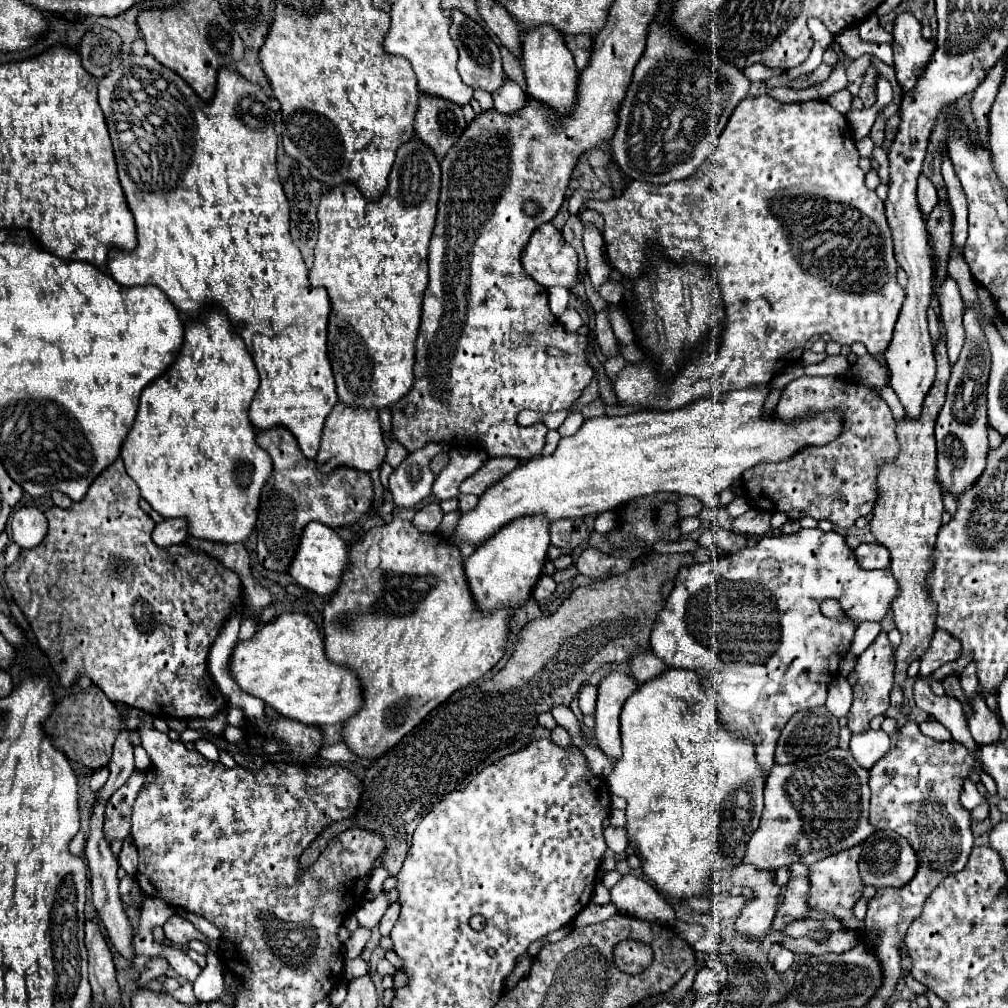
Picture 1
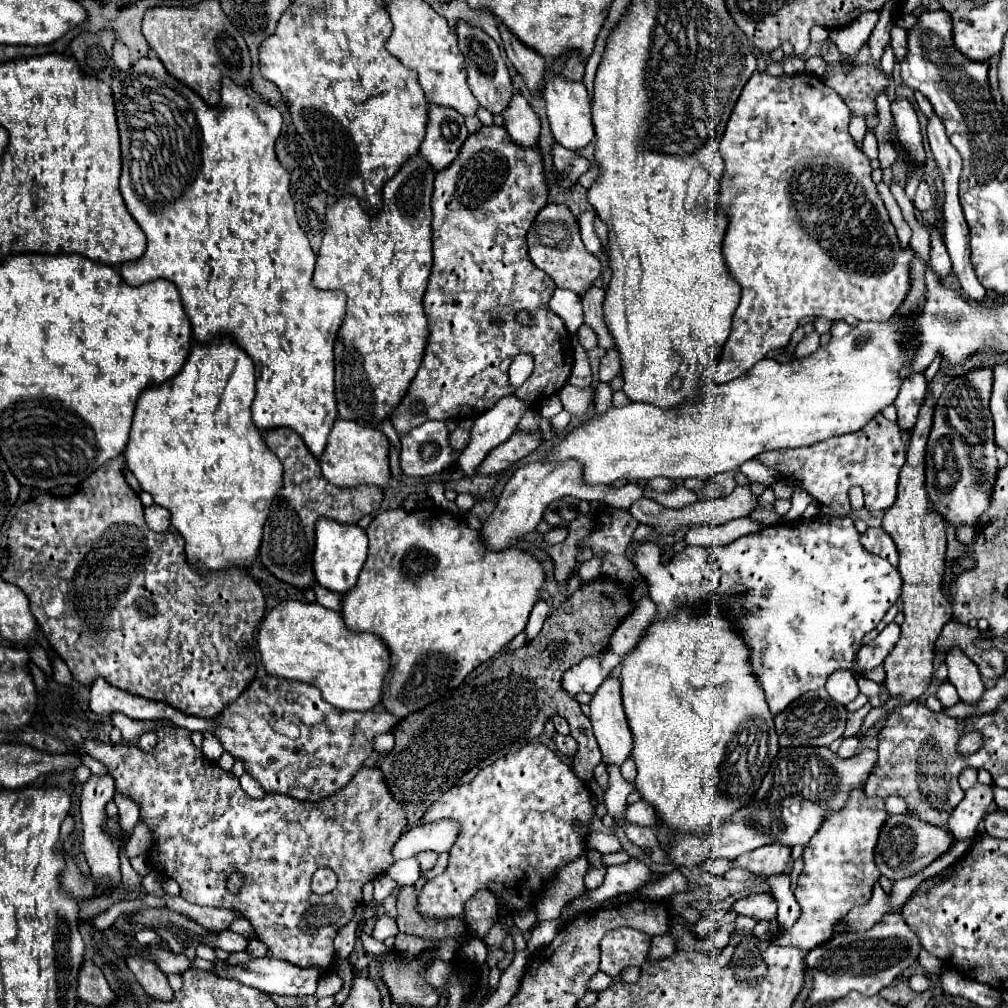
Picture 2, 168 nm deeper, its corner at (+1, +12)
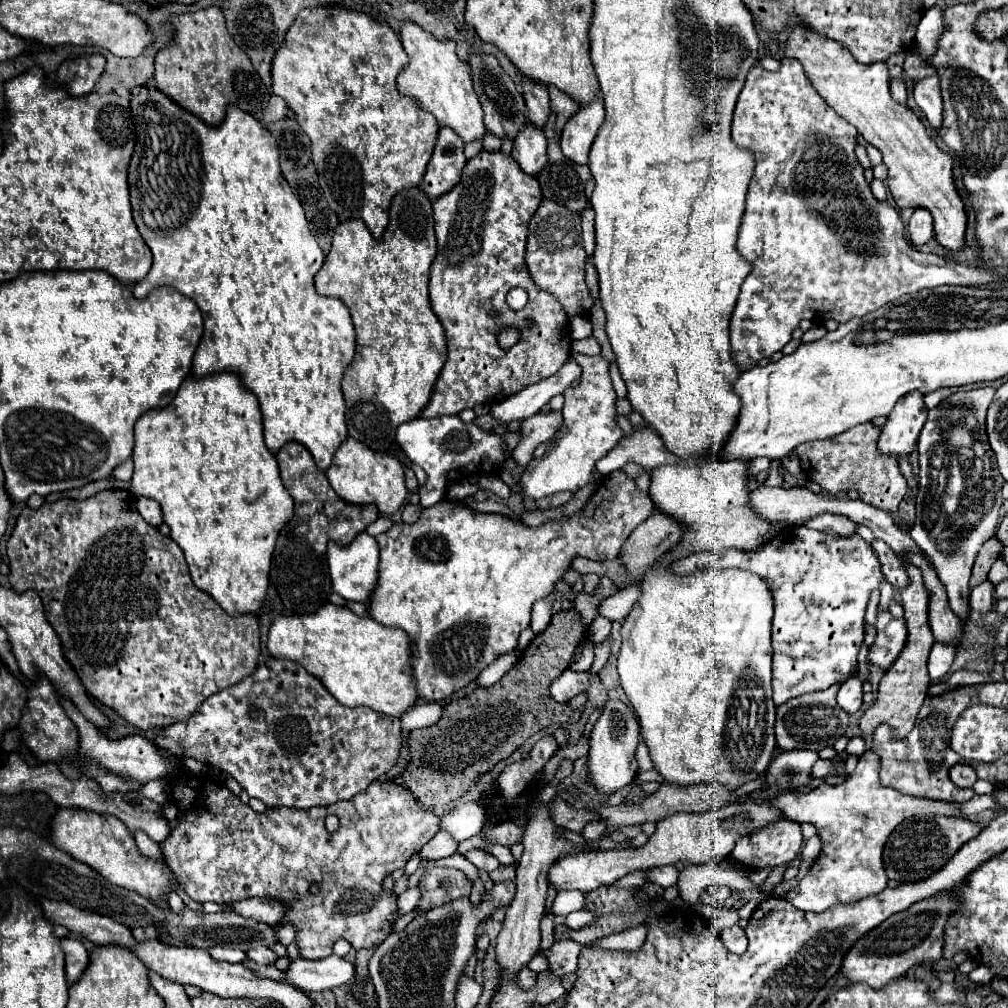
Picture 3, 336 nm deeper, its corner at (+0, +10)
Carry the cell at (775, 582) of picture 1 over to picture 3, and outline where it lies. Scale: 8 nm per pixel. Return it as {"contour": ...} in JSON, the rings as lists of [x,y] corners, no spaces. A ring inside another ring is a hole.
{"contour":[[[795,525],[795,527],[785,527],[781,529],[771,541],[767,541],[761,551],[737,551],[737,549],[727,549],[727,551],[721,551],[721,553],[711,553],[711,551],[703,551],[703,553],[693,553],[681,561],[675,561],[673,563],[673,571],[675,573],[691,573],[691,571],[697,571],[697,569],[705,569],[705,567],[727,567],[727,569],[743,569],[743,571],[751,571],[755,575],[759,575],[773,591],[773,601],[775,601],[775,615],[773,615],[773,701],[775,705],[781,705],[785,703],[787,699],[793,699],[793,697],[799,697],[803,693],[813,693],[813,691],[823,691],[827,689],[829,685],[845,679],[851,675],[853,667],[857,665],[857,653],[859,653],[859,647],[863,643],[863,637],[865,637],[865,631],[863,631],[863,619],[865,619],[865,609],[867,609],[867,603],[869,603],[869,595],[873,589],[879,589],[879,581],[883,579],[883,573],[881,573],[881,565],[879,565],[879,559],[877,555],[871,551],[871,545],[867,541],[863,541],[859,535],[853,535],[853,537],[833,537],[833,535],[825,535],[821,531],[813,531],[813,529],[807,529],[803,525]]]}

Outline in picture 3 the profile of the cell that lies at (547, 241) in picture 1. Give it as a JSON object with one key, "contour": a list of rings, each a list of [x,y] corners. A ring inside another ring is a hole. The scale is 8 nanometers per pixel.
{"contour":[[[543,199],[537,213],[529,221],[525,265],[533,283],[539,289],[555,295],[567,317],[585,315],[593,307],[593,299],[589,295],[589,287],[585,283],[585,271],[583,271],[585,257],[587,255],[581,241],[581,215],[549,199]]]}

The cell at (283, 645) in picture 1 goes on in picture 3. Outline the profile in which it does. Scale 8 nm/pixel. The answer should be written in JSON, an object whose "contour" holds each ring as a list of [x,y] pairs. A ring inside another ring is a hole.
{"contour":[[[327,603],[313,615],[293,615],[285,617],[279,615],[269,631],[267,647],[271,655],[285,657],[295,663],[301,663],[309,673],[319,677],[327,691],[347,707],[369,707],[373,711],[379,711],[383,715],[401,717],[409,707],[417,703],[417,687],[413,679],[413,667],[411,667],[411,639],[403,629],[387,627],[371,617],[359,617],[351,613],[347,607],[339,607],[333,603]]]}

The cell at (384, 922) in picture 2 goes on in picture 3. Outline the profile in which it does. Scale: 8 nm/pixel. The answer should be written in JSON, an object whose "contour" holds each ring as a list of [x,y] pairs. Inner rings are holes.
{"contour":[[[419,885],[409,887],[403,895],[399,895],[399,909],[401,909],[399,913],[405,915],[405,913],[409,913],[411,909],[415,909],[419,899],[421,899],[421,887],[419,887]]]}

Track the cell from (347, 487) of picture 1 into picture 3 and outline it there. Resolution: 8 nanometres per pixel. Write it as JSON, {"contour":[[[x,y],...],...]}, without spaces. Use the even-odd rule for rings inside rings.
{"contour":[[[287,443],[277,455],[281,479],[287,491],[295,501],[295,519],[285,527],[277,539],[277,549],[273,555],[271,583],[277,589],[281,603],[295,615],[315,613],[331,595],[331,579],[327,567],[327,543],[335,541],[337,545],[349,545],[359,533],[367,529],[377,517],[379,511],[375,505],[357,507],[337,497],[331,489],[325,473],[317,469],[311,453],[299,443]]]}

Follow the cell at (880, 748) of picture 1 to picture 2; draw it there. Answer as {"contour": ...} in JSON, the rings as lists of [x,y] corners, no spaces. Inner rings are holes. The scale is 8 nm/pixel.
{"contour":[[[856,733],[856,735],[852,735],[852,737],[848,737],[848,739],[844,739],[844,743],[840,745],[840,749],[836,751],[840,757],[852,757],[854,753],[856,753],[856,749],[860,747],[860,743],[864,741],[864,737],[866,735],[862,735],[862,733]]]}

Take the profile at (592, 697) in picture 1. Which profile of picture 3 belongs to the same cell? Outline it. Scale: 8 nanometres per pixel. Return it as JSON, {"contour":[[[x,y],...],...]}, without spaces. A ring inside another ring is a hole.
{"contour":[[[565,669],[565,671],[549,685],[551,697],[553,697],[557,703],[569,703],[575,695],[579,695],[581,691],[587,691],[587,689],[589,689],[589,673],[587,673],[587,671],[577,673],[577,671],[571,671],[571,669]]]}

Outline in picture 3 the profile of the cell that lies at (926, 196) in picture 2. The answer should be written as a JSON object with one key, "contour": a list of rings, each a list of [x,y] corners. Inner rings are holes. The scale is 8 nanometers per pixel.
{"contour":[[[915,209],[907,229],[909,229],[909,245],[911,247],[925,245],[933,237],[933,219],[931,219],[929,211]]]}

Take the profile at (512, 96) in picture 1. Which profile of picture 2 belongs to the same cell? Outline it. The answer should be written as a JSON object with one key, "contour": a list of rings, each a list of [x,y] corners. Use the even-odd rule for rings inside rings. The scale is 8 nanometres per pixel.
{"contour":[[[512,93],[512,101],[508,103],[508,109],[504,109],[502,117],[504,117],[506,131],[518,145],[530,147],[530,145],[538,143],[540,119],[532,111],[532,107],[524,95]]]}

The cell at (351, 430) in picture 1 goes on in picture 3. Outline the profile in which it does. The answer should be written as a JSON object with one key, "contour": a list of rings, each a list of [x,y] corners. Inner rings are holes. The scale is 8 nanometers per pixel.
{"contour":[[[347,439],[333,457],[331,467],[327,469],[327,479],[335,493],[353,505],[375,505],[379,513],[391,515],[405,505],[407,487],[405,487],[405,467],[401,461],[389,455],[379,455],[369,447],[361,445],[355,439]]]}

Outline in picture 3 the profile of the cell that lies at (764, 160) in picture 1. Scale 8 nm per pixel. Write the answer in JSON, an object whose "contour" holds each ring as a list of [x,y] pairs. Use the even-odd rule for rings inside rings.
{"contour":[[[783,57],[781,59],[781,67],[779,71],[765,71],[761,65],[753,65],[747,81],[743,85],[743,91],[739,93],[737,105],[735,105],[735,115],[733,115],[733,129],[731,129],[731,137],[737,145],[747,147],[753,151],[755,155],[755,173],[749,181],[749,191],[747,191],[747,209],[743,215],[743,223],[739,229],[739,239],[737,239],[737,249],[739,253],[753,265],[753,271],[749,273],[749,277],[745,279],[741,293],[739,293],[739,301],[735,305],[735,311],[731,315],[731,347],[733,347],[733,359],[737,361],[737,365],[741,369],[751,369],[755,367],[761,359],[771,357],[775,351],[781,351],[785,343],[791,341],[791,333],[793,329],[799,325],[801,319],[821,319],[823,315],[829,315],[829,319],[835,319],[839,323],[845,323],[853,317],[863,317],[869,311],[875,311],[879,307],[883,307],[889,301],[895,301],[903,295],[913,295],[925,287],[939,287],[939,285],[985,285],[985,283],[999,283],[1003,281],[1003,275],[999,271],[985,271],[985,267],[971,267],[971,265],[963,265],[963,263],[955,263],[949,259],[943,259],[939,255],[933,253],[923,253],[923,251],[915,251],[913,247],[909,247],[907,237],[903,235],[903,223],[899,213],[889,205],[889,203],[879,203],[869,185],[865,183],[863,177],[863,169],[855,157],[855,145],[857,145],[857,129],[847,123],[841,115],[837,115],[821,97],[819,93],[813,89],[811,81],[805,77],[805,71],[801,67],[801,63],[797,59],[789,59]]]}

